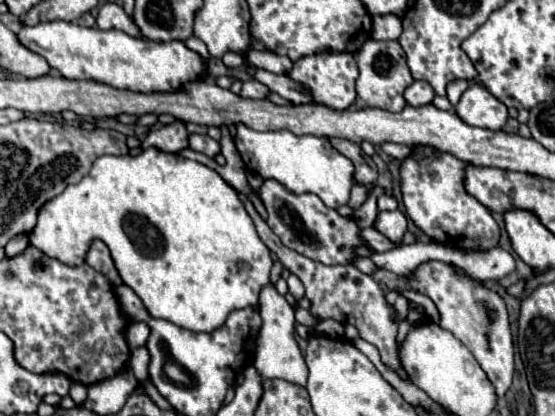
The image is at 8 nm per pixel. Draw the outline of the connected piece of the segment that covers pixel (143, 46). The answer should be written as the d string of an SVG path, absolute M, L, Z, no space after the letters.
M41 22L35 26L23 24L21 30L17 32L19 42L33 50L35 54L43 56L51 68L59 70L65 78L75 78L75 80L101 80L103 84L113 84L115 88L133 88L135 92L161 92L161 88L177 88L181 80L195 80L201 74L207 74L207 62L191 52L183 42L149 42L141 38L127 36L121 30L99 30L99 28L85 28L73 22Z

